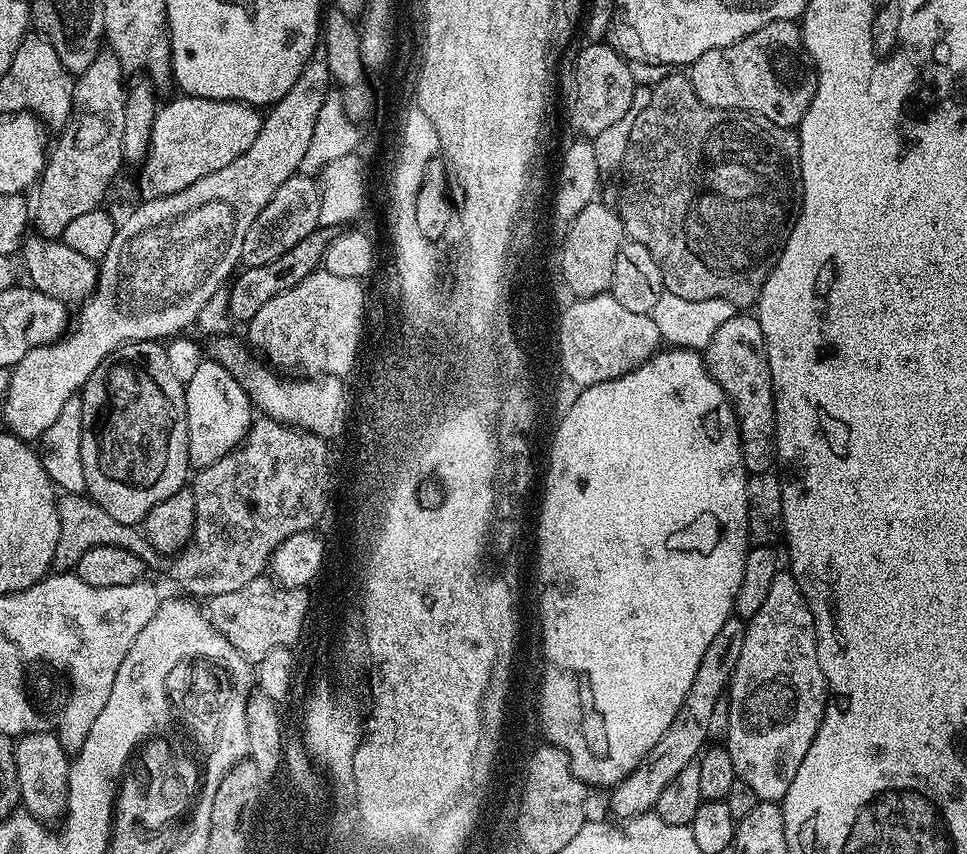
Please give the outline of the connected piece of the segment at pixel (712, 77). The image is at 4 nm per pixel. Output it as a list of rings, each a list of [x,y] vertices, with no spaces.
[[[775,20],[730,46],[706,50],[702,58],[690,65],[690,79],[694,94],[698,94],[698,98],[706,106],[755,114],[778,126],[791,129],[799,125],[816,93],[816,73],[808,53],[804,50],[804,36],[800,33],[800,24],[794,20]]]

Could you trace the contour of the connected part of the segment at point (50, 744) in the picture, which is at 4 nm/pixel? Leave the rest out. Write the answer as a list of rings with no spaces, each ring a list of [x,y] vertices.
[[[55,731],[31,732],[19,737],[12,749],[18,770],[20,804],[23,811],[30,813],[41,822],[59,821],[68,811],[68,770],[69,753],[64,751],[62,742]]]

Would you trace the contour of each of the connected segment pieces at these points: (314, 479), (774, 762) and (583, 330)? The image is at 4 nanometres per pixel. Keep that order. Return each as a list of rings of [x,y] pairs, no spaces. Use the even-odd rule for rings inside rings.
[[[267,418],[253,419],[252,426],[244,435],[244,440],[239,446],[227,452],[218,462],[210,466],[199,469],[191,481],[190,487],[194,494],[194,506],[196,507],[196,521],[192,531],[192,539],[181,552],[175,553],[172,560],[172,580],[181,588],[181,593],[187,594],[192,598],[207,598],[218,594],[230,594],[230,590],[242,590],[246,582],[254,582],[254,578],[265,575],[269,567],[272,553],[275,549],[285,542],[286,538],[298,534],[300,531],[310,531],[317,527],[316,523],[324,516],[324,511],[328,508],[328,448],[325,437],[316,436],[307,430],[301,430],[295,426],[289,426],[278,420]]]
[[[781,570],[774,574],[774,583],[770,585],[758,614],[747,621],[742,654],[738,657],[738,666],[734,666],[726,699],[726,747],[738,779],[754,790],[757,801],[783,801],[786,790],[790,790],[790,782],[794,782],[794,774],[798,774],[798,766],[802,766],[802,758],[806,758],[806,750],[810,750],[810,742],[814,742],[814,734],[818,734],[820,724],[824,721],[824,708],[828,704],[828,686],[818,666],[814,618],[791,571]]]
[[[611,294],[596,296],[568,311],[563,324],[563,357],[564,367],[578,381],[584,381],[586,388],[598,382],[606,382],[634,370],[642,362],[646,362],[661,347],[662,339],[658,327],[647,312],[635,312],[622,302],[615,300]]]

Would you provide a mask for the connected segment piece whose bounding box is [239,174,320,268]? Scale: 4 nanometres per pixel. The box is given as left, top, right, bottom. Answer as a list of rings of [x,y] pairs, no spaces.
[[[297,174],[286,178],[282,186],[266,202],[266,206],[254,218],[254,226],[246,230],[246,238],[242,241],[242,254],[239,263],[244,268],[254,266],[266,266],[266,262],[274,262],[278,254],[286,254],[290,246],[298,246],[302,238],[306,238],[312,232],[317,231],[320,224],[320,185],[311,175]]]

